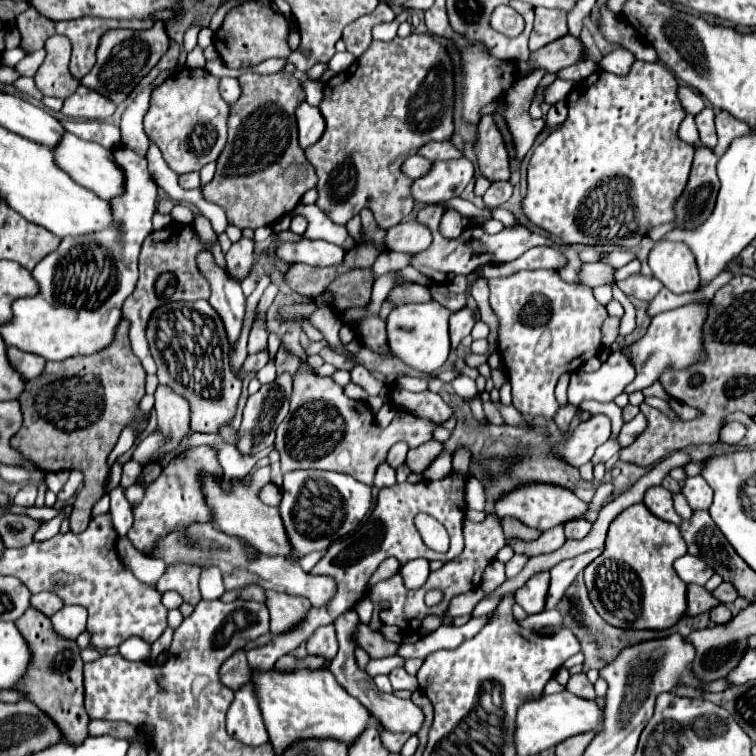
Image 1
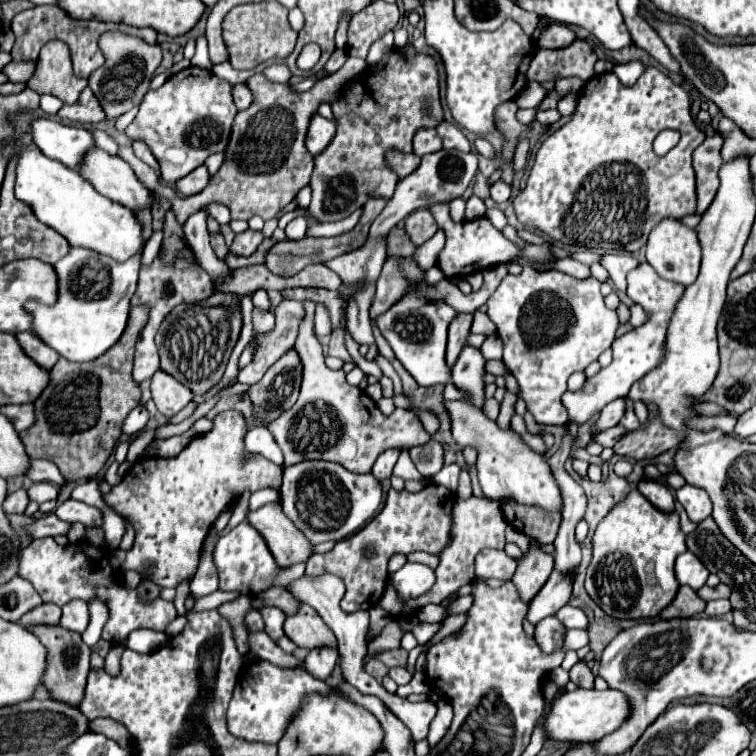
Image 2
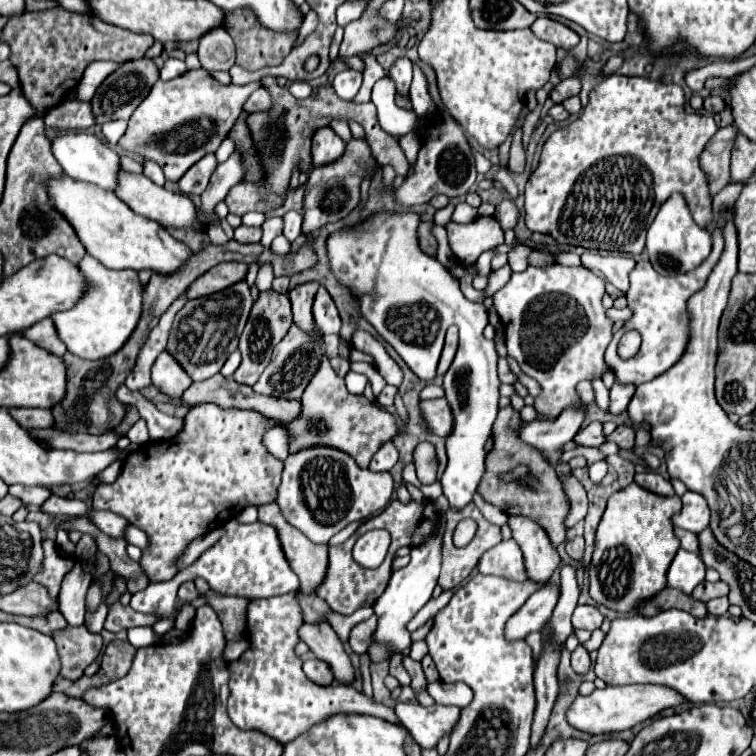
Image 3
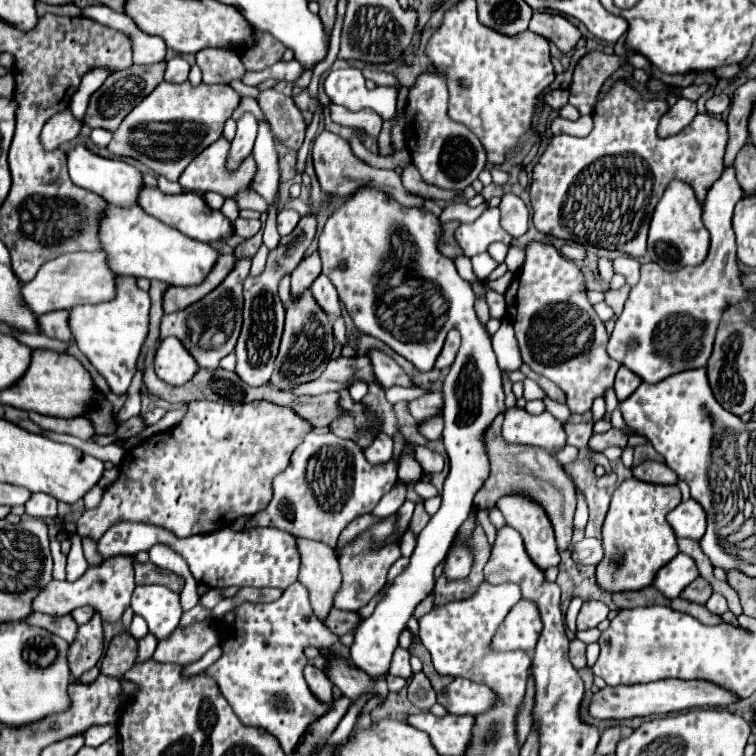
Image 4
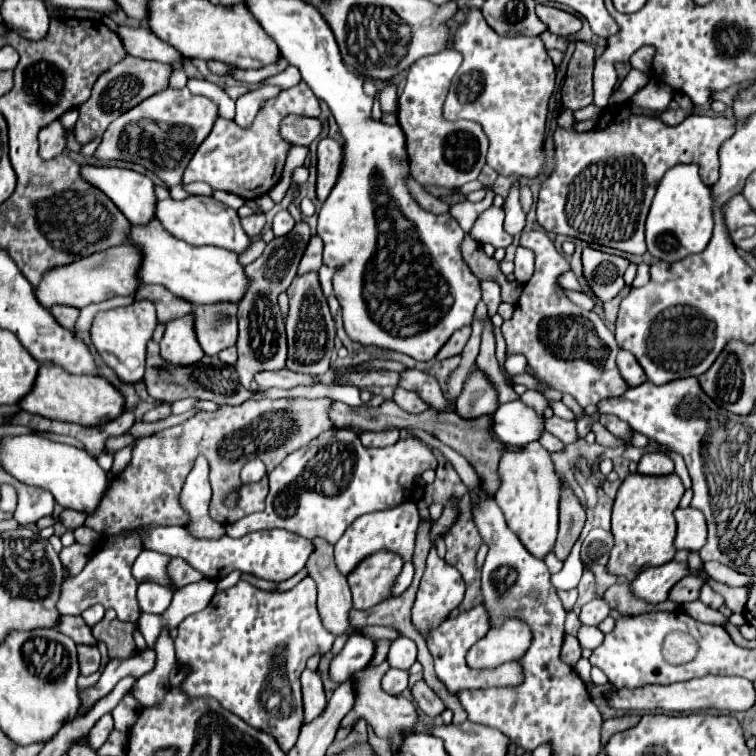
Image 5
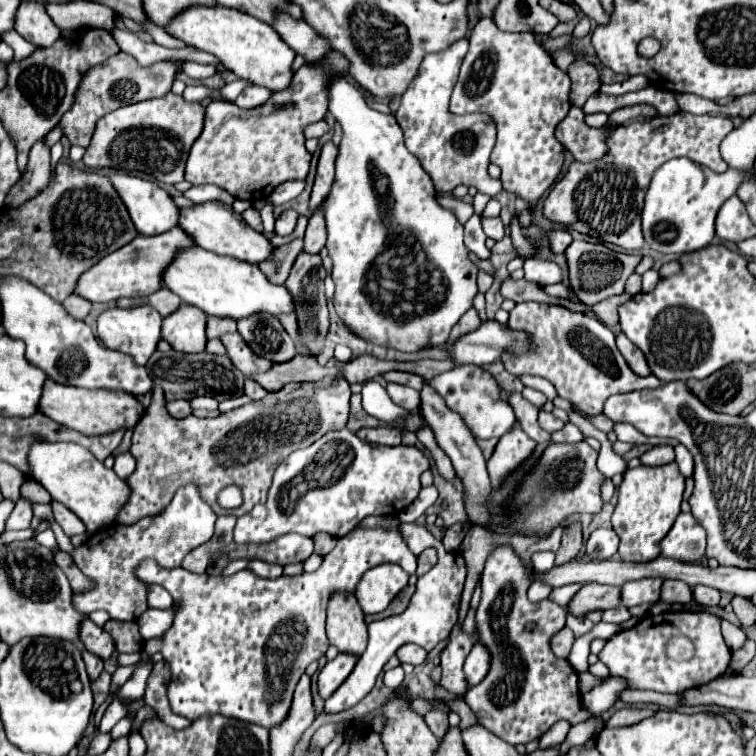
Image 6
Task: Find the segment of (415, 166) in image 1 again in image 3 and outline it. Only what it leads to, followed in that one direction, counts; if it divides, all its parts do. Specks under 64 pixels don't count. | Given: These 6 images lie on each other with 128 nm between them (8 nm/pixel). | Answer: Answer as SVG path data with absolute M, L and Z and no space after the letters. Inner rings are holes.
M264 78L262 86L268 88L272 92L272 98L276 100L276 108L272 108L272 112L258 112L258 114L250 114L248 116L248 126L252 130L252 136L258 144L260 156L262 156L262 164L268 172L268 188L260 190L256 184L252 182L244 182L236 188L232 188L232 192L228 192L226 196L226 204L230 208L232 214L244 216L250 210L256 212L268 212L268 206L262 202L262 196L284 196L284 188L290 182L292 176L292 168L298 160L302 160L302 170L308 168L310 164L310 138L314 134L314 130L328 126L332 120L354 120L358 124L364 126L366 130L366 140L368 146L372 150L372 156L376 158L378 164L392 164L396 174L404 176L408 170L408 160L402 152L402 148L398 146L398 140L392 138L390 134L386 134L376 118L376 106L374 104L356 104L356 102L344 102L336 96L336 92L332 92L332 86L320 86L318 88L318 96L316 98L306 98L306 100L296 100L286 88L276 84L276 78Z

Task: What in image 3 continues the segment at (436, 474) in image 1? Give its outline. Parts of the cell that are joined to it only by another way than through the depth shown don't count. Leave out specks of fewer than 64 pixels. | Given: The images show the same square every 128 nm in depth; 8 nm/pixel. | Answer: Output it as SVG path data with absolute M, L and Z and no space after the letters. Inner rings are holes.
M376 212L370 214L364 222L358 226L346 226L342 230L332 232L326 238L326 254L330 262L330 270L340 286L348 288L350 294L356 298L362 316L376 328L380 336L400 354L400 358L410 366L410 370L422 378L432 380L436 376L428 374L430 368L438 366L438 356L444 346L444 334L448 326L456 324L460 328L460 344L456 358L448 372L444 374L444 392L446 400L450 404L454 424L452 432L446 436L446 452L448 452L448 466L442 474L442 488L444 496L450 502L450 508L462 510L466 504L472 502L476 488L486 472L486 442L492 434L492 424L498 414L498 398L500 398L500 380L496 374L498 366L498 352L492 340L484 338L484 328L488 324L488 314L484 306L476 306L470 302L458 284L458 278L454 278L434 256L428 256L422 252L418 242L418 226L420 226L420 214L416 212Z

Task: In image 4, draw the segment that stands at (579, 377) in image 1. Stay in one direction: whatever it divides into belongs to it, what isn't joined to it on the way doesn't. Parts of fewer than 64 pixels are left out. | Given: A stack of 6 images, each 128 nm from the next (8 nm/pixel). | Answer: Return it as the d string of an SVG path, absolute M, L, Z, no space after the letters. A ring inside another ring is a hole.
M728 166L708 190L702 206L702 220L712 236L706 260L676 272L662 270L656 262L642 266L640 282L630 290L614 332L610 334L608 354L636 372L644 382L656 384L672 374L704 368L712 354L722 314L732 304L744 302L754 294L744 288L736 258L732 210L740 198L744 198L744 192L736 180L736 170ZM518 406L504 412L502 438L510 444L538 446L552 454L566 444L562 422L558 422L550 412L534 416ZM576 488L576 494L578 494L578 510L576 510L576 516L574 516L574 530L584 530L586 522L588 522L588 508L586 508L584 496L580 494L578 488Z

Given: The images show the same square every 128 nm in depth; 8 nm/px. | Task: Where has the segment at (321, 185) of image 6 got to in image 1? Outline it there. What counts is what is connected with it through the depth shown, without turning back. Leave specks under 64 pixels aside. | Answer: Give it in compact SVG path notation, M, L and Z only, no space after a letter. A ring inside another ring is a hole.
M306 102L300 104L300 108L296 110L296 118L298 118L300 146L306 150L308 146L312 146L320 140L320 136L324 134L326 122L324 122L324 116L320 114L320 110Z

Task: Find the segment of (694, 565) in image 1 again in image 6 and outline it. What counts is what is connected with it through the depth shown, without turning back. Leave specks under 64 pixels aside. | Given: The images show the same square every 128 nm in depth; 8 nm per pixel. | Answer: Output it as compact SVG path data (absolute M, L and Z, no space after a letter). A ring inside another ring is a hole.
M642 578L642 580L626 582L622 586L622 594L620 594L622 606L632 608L632 606L640 606L640 604L648 604L652 600L658 600L660 598L660 584L662 584L662 580L656 580L656 578Z

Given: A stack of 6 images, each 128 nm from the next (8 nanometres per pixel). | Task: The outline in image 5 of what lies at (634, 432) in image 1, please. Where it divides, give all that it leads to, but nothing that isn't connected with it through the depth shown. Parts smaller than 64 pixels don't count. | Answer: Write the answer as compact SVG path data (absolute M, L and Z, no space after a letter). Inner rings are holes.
M552 416L546 420L546 430L554 434L556 438L560 438L564 444L570 444L576 440L576 422L568 422L568 420Z

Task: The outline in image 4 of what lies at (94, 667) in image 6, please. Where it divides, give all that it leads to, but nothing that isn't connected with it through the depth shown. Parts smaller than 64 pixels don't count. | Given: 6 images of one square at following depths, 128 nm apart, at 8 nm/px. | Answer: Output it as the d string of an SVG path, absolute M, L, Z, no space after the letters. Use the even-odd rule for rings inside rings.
M96 616L80 626L76 640L70 644L70 652L68 652L68 662L70 662L70 672L74 678L80 678L86 670L94 668L96 662L100 660L104 650L102 644L102 618Z

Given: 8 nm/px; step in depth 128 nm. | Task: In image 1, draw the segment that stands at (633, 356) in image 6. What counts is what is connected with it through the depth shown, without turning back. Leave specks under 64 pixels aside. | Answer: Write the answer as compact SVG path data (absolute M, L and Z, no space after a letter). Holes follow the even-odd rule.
M596 414L590 420L582 422L570 436L568 440L560 446L558 454L572 466L582 466L590 462L594 456L594 450L604 444L612 430L610 430L610 418L606 414Z

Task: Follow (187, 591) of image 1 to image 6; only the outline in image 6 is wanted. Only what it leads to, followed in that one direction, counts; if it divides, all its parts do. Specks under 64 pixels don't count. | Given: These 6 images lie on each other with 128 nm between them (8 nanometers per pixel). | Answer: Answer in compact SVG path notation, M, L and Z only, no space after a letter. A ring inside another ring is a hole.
M342 374L336 376L324 376L316 382L300 382L300 384L286 384L282 390L266 394L262 400L248 402L236 410L230 410L226 414L220 414L216 418L172 418L166 410L164 392L160 386L152 386L150 390L150 406L146 408L146 416L140 420L140 424L134 428L132 448L130 452L136 458L136 470L126 480L132 488L132 498L128 498L128 504L120 510L118 522L120 524L134 524L136 520L144 516L156 516L156 512L162 512L176 494L180 486L196 484L198 492L204 494L204 502L210 504L210 508L216 514L232 514L232 516L244 516L250 512L256 504L264 504L268 488L272 484L272 476L278 468L278 464L294 450L308 448L314 444L320 436L324 436L330 430L342 430L348 422L350 414L350 384ZM226 486L238 486L242 492L242 506L228 510L218 504L218 492Z

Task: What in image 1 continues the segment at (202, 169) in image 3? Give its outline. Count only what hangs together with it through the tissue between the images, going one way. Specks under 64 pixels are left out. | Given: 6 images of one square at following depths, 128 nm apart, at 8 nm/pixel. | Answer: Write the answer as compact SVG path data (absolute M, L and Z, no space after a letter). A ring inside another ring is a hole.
M200 172L182 174L182 176L178 178L178 182L180 182L180 186L186 188L186 190L190 190L190 188L200 188Z

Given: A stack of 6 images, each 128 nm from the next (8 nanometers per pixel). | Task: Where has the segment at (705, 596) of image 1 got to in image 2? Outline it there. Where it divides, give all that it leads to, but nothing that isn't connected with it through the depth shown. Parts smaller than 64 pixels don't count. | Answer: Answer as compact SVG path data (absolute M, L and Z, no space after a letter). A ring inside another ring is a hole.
M680 586L674 600L660 612L660 618L670 620L670 618L692 618L700 612L704 612L706 602L696 596L696 592L688 586Z

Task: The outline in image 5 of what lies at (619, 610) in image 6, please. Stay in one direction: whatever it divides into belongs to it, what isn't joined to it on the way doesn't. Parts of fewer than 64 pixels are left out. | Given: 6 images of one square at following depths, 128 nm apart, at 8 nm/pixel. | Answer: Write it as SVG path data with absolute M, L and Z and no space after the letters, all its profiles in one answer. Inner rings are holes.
M592 600L588 602L582 612L580 612L580 620L582 624L588 624L588 626L598 626L604 618L610 616L610 606L604 602L604 600Z

